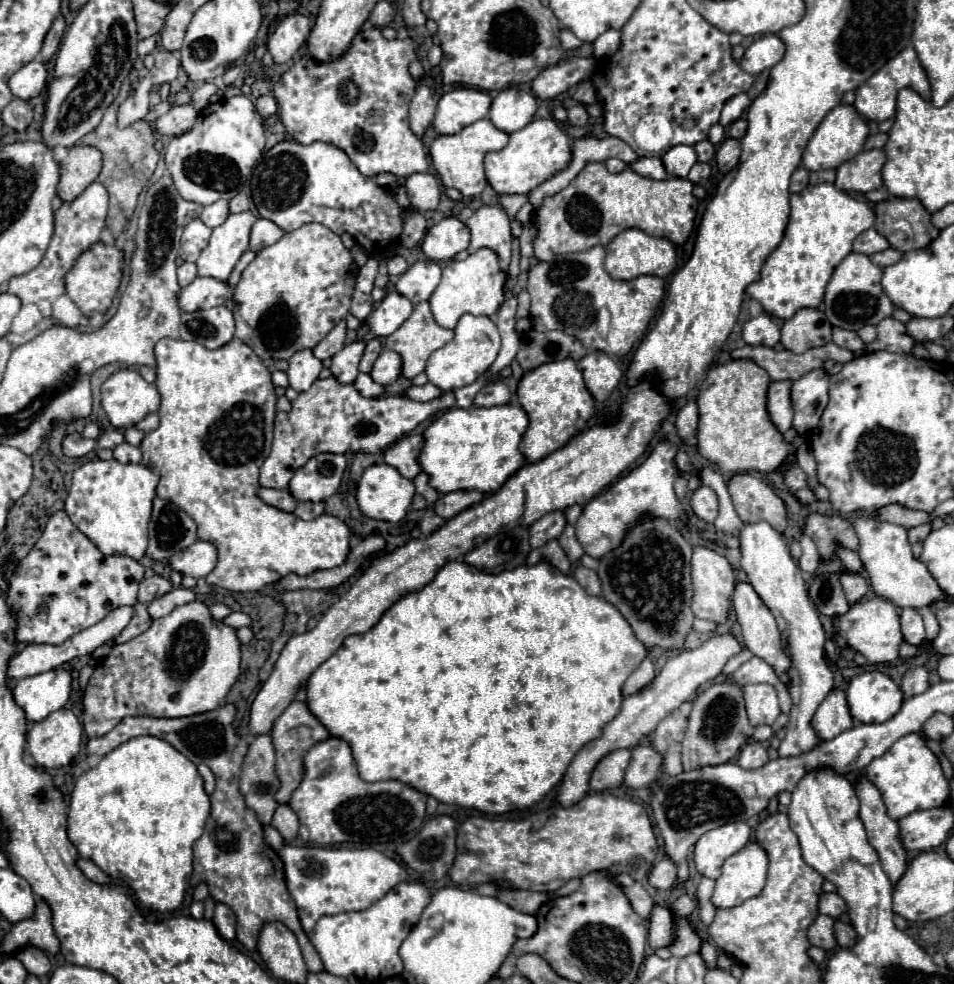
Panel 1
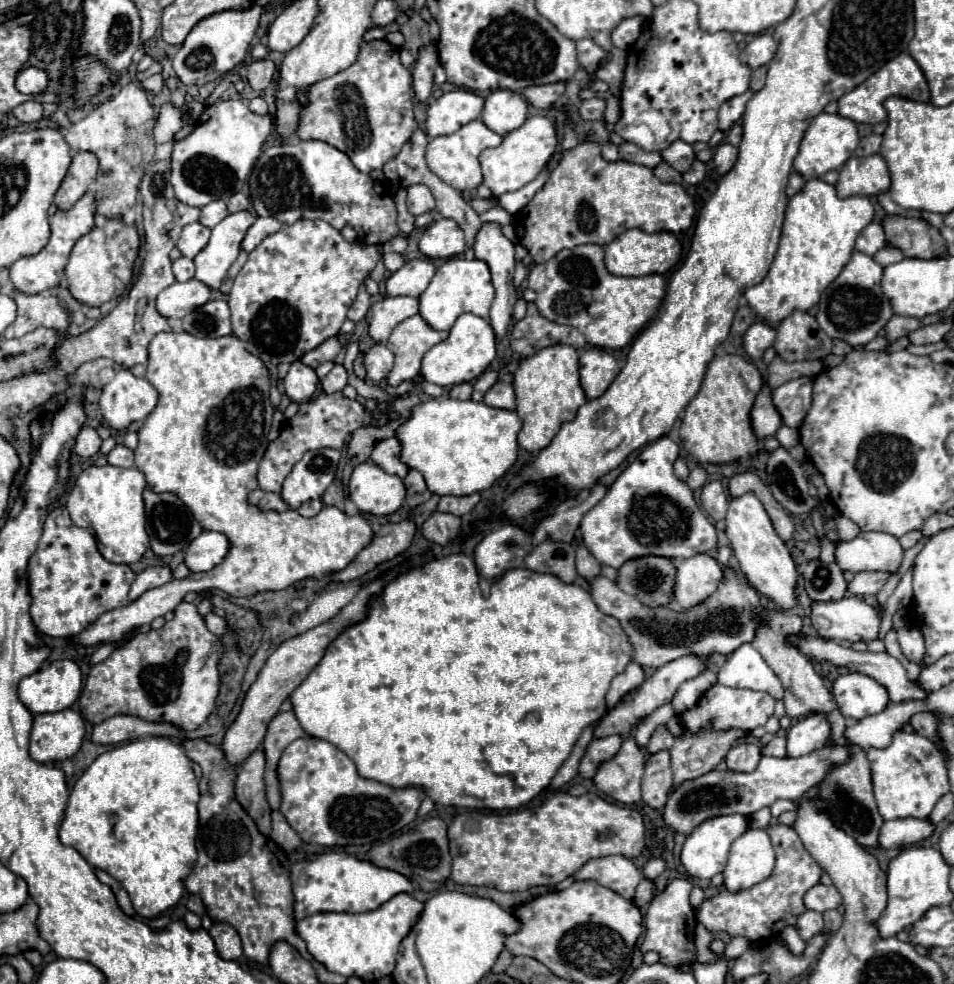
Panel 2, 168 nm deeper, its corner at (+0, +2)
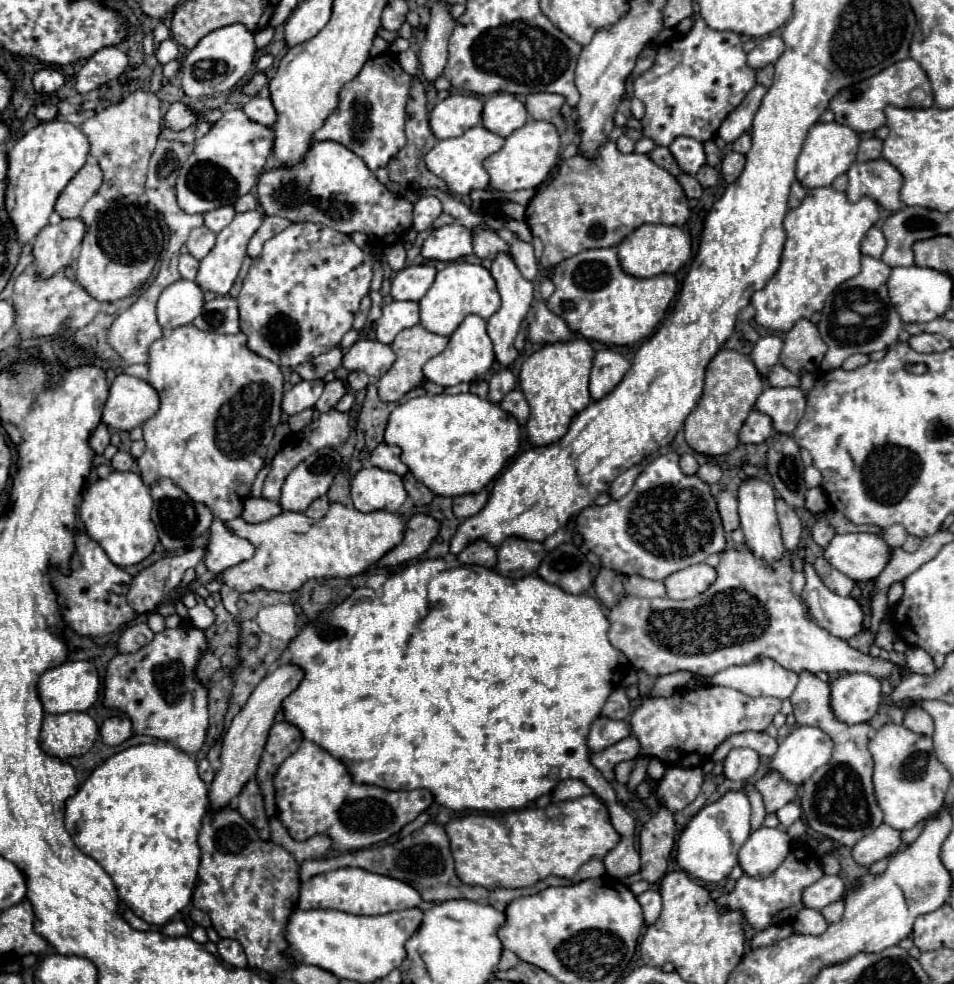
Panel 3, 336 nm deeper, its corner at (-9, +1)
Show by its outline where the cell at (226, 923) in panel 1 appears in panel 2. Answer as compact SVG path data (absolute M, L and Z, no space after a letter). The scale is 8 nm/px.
M214 923L208 933L214 939L216 951L218 951L218 955L222 959L234 961L234 959L238 959L242 955L242 943L240 943L240 937L238 937L238 933L234 931L232 925L228 925L228 923Z

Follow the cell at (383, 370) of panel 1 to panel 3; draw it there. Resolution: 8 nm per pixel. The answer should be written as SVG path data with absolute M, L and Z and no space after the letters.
M361 340L355 342L343 356L343 366L347 370L363 370L371 380L379 380L395 362L395 352L381 342Z

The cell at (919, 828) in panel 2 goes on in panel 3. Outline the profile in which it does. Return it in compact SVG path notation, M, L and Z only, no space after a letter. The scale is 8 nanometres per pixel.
M881 824L875 832L867 834L853 846L853 856L859 864L871 866L873 862L889 856L891 852L897 852L901 846L901 832L887 824Z

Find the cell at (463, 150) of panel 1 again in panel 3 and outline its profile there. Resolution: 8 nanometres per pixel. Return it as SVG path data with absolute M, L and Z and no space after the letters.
M473 126L463 136L439 140L433 146L433 150L425 156L425 164L435 176L439 176L441 180L447 182L447 186L453 194L469 194L471 190L483 190L489 186L489 174L483 168L483 160L487 156L499 152L499 148L503 148L503 144L505 144L505 138L495 136L493 132L487 132L487 128L483 128L483 126Z

